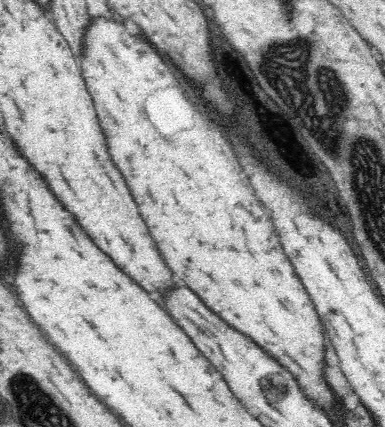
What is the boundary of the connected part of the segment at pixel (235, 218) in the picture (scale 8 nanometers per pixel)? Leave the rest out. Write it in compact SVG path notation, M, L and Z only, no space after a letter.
M90 16L82 37L82 77L94 99L108 151L122 171L166 265L194 289L214 313L240 333L252 337L289 369L318 408L336 409L336 396L324 380L324 327L294 267L284 255L266 211L254 197L254 189L248 185L246 177L240 177L242 169L230 145L222 135L210 133L212 127L188 99L186 89L178 83L174 71L164 63L158 51L148 41L132 35L124 25L128 23Z

